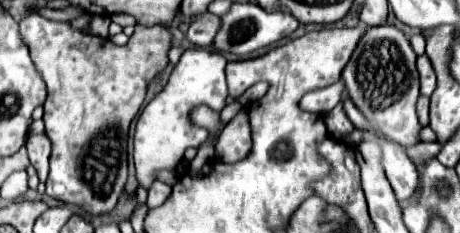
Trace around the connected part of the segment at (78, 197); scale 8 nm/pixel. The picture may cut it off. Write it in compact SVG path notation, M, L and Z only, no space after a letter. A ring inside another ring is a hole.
M26 16L20 20L20 36L30 48L30 56L42 80L46 82L48 96L44 102L44 124L46 134L52 140L50 174L46 180L46 194L56 196L68 204L80 204L92 214L110 212L126 184L128 176L128 130L130 122L136 118L148 84L154 76L166 68L170 50L170 32L164 25L143 26L136 23L133 35L126 46L116 46L108 38L90 36L74 28L70 22L52 22L42 16ZM132 47L144 48L142 61L136 61L138 54L132 56Z

